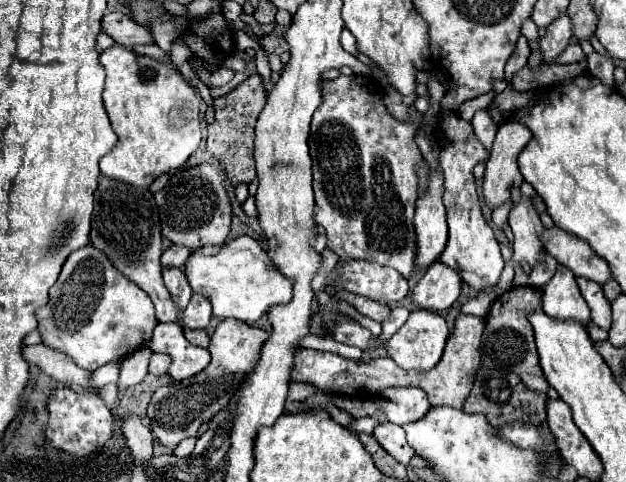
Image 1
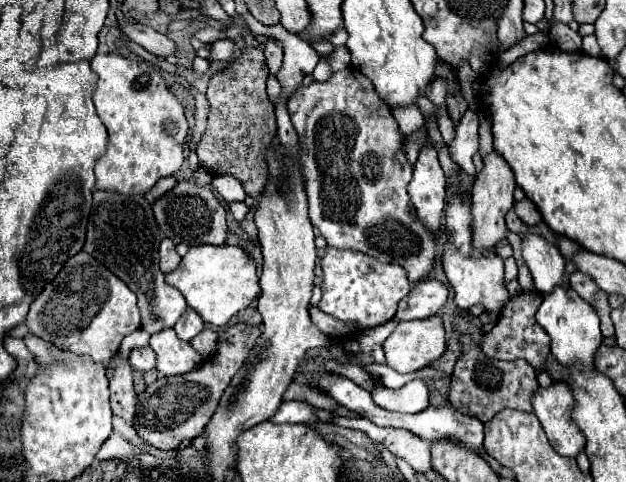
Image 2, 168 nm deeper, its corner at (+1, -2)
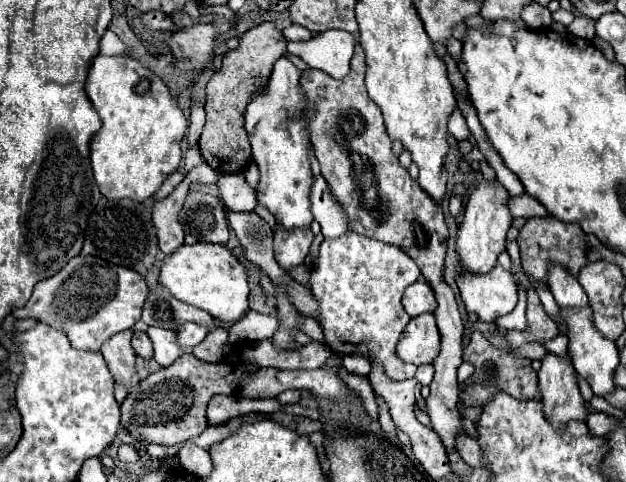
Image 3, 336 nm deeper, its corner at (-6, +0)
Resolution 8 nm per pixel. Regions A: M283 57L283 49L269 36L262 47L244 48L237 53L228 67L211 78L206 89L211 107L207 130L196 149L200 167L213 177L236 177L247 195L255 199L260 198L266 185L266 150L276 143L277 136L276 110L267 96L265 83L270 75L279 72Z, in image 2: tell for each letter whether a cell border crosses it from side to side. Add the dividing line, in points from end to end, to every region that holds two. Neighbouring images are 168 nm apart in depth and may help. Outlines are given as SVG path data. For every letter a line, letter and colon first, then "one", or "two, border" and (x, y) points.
A: two, border (262, 46), (264, 59), (270, 74)

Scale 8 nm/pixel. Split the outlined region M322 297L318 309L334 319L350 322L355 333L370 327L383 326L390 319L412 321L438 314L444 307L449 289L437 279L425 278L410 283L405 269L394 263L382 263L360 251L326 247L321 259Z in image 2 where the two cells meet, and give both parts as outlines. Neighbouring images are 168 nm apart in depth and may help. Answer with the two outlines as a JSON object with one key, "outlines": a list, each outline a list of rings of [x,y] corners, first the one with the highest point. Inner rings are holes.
{"outlines":[[[[326,247],[321,259],[322,297],[318,309],[334,319],[350,322],[355,333],[370,327],[383,326],[394,319],[398,304],[409,294],[413,283],[408,281],[405,269],[394,263],[382,263],[360,251],[349,251]]],[[[437,279],[414,282],[411,291],[398,304],[395,318],[399,321],[426,319],[438,314],[449,297],[447,285]]]]}

